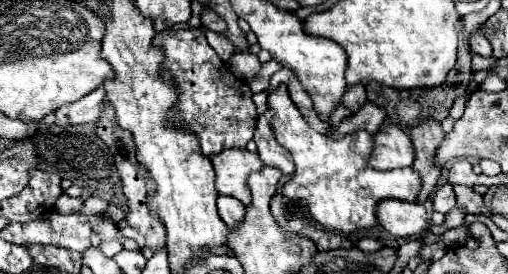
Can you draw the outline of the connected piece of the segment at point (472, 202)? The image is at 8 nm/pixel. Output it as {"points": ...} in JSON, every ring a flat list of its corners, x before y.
{"points":[[454,185,454,193,456,193,456,207,464,207,468,209,468,213,472,215,482,215,482,217,490,217,490,211,486,209,482,195,478,195,474,189,466,189,462,185]]}

